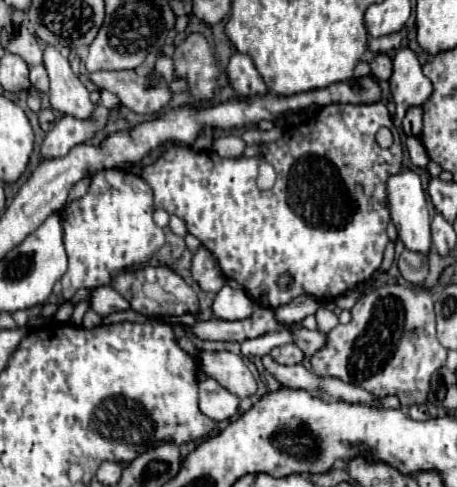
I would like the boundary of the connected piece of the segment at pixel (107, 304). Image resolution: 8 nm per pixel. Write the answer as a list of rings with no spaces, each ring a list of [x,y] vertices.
[[[99,286],[91,294],[91,308],[97,314],[107,316],[107,314],[117,312],[117,310],[119,312],[129,312],[131,304],[121,294],[117,294],[115,290],[111,290],[111,286]]]

